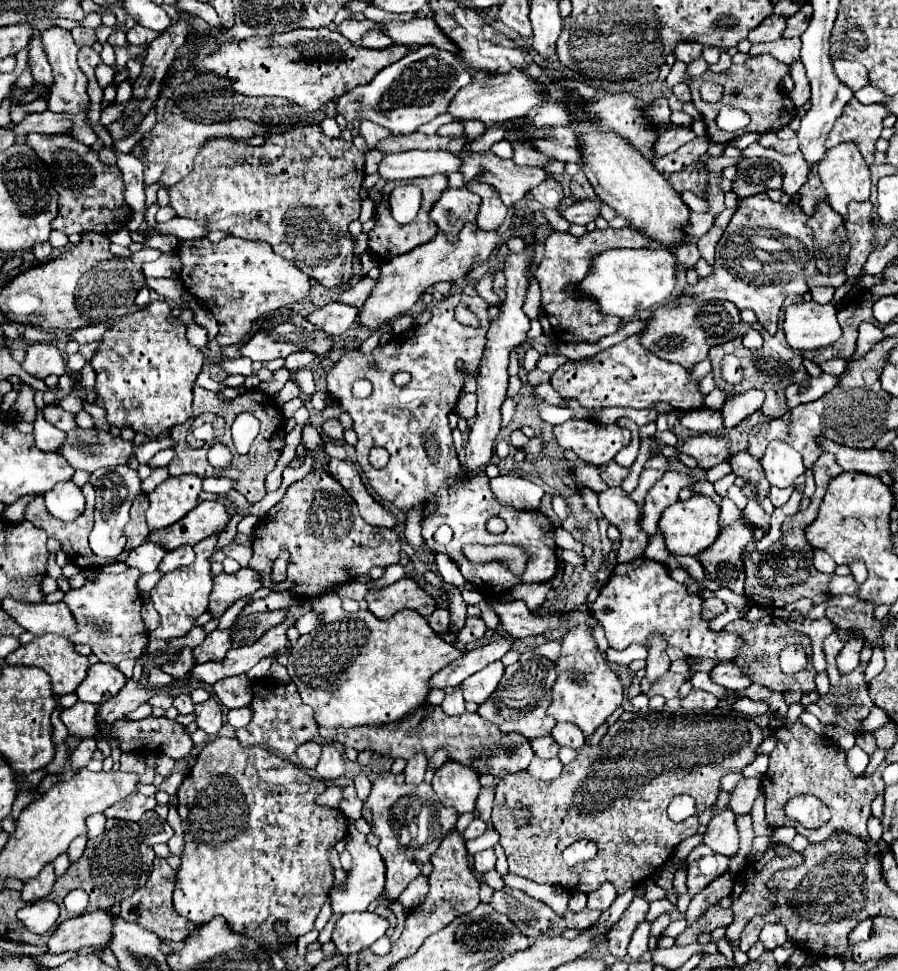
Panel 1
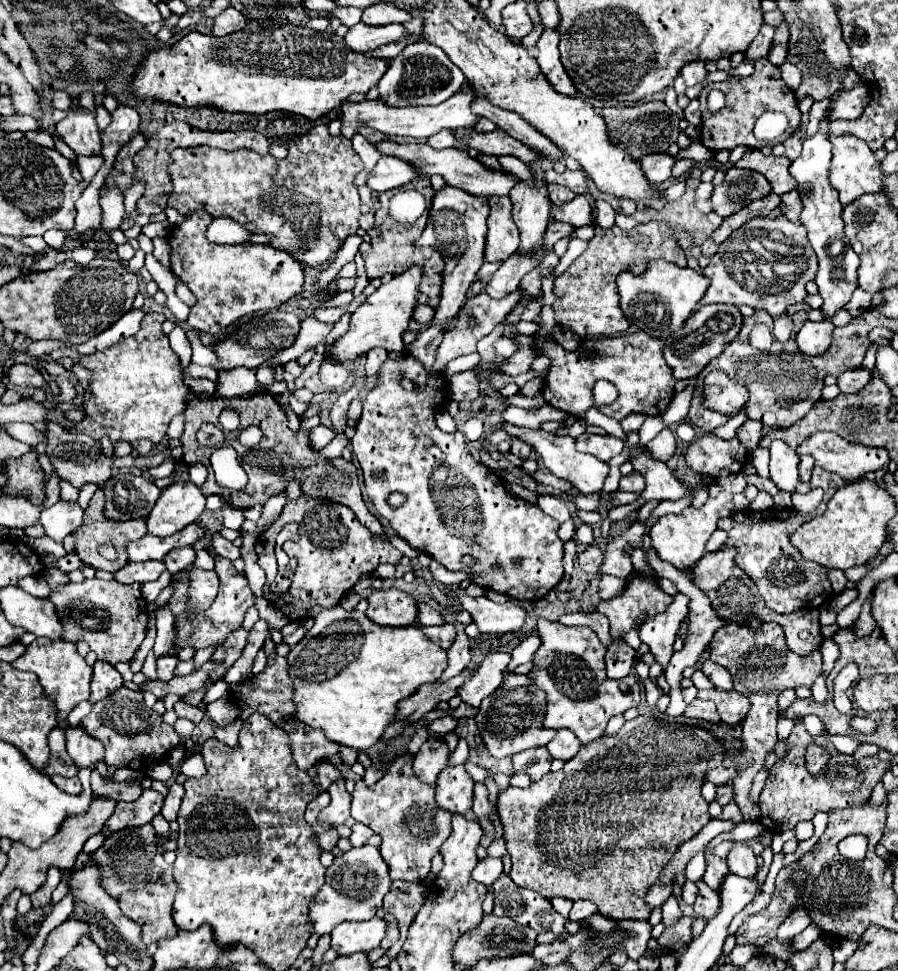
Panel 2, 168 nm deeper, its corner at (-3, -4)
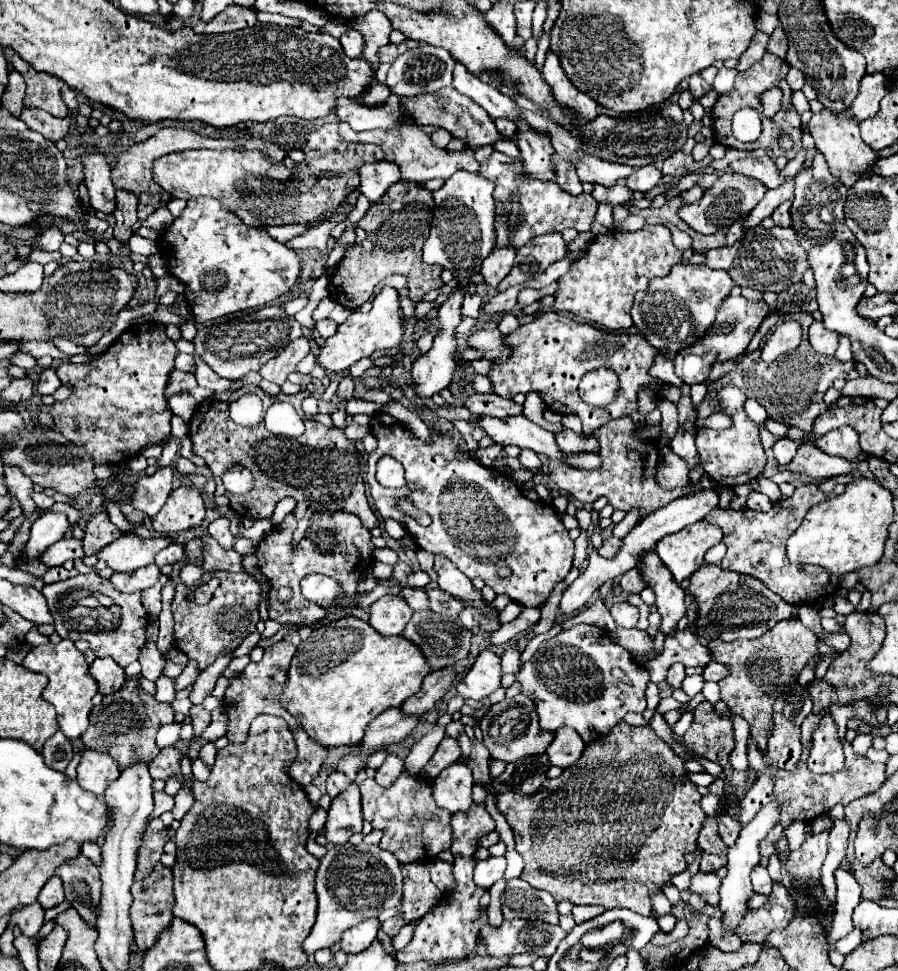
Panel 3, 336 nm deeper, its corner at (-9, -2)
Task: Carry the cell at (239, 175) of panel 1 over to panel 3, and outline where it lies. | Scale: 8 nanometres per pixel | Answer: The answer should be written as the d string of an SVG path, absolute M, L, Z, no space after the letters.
M338 122L324 124L310 132L302 150L304 162L294 168L286 168L258 150L172 152L154 162L154 180L174 198L216 198L226 210L232 210L248 226L310 226L316 224L326 212L332 212L344 196L358 188L362 164L370 160L384 160L382 150L374 144L346 142L338 134Z

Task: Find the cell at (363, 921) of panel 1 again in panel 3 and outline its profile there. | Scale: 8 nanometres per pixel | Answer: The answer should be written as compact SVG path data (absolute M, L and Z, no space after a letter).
M372 918L372 920L364 920L360 922L358 926L352 926L348 928L344 934L342 934L342 950L346 954L356 954L356 952L362 952L366 950L374 940L376 940L376 934L380 930L380 922L378 918Z

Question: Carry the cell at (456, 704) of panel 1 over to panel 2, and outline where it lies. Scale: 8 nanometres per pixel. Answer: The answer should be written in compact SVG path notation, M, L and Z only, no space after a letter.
M442 716L442 718L434 720L434 722L430 722L428 732L430 732L430 738L442 738L448 732L452 732L454 728L456 728L456 720L452 716Z

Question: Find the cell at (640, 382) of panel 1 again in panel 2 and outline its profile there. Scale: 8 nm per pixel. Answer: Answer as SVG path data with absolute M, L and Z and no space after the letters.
M634 332L634 334L622 334L614 338L602 338L602 340L592 340L586 338L582 340L582 346L576 350L566 350L558 342L546 338L538 338L534 342L534 352L538 348L538 356L550 358L550 370L548 376L544 378L544 388L542 396L544 400L566 412L572 414L574 418L582 418L586 410L594 406L594 384L596 380L608 380L616 386L618 398L614 404L608 406L598 406L598 410L610 418L622 420L632 412L640 414L662 414L672 398L672 388L676 384L668 364L662 358L665 341L652 338L646 332Z

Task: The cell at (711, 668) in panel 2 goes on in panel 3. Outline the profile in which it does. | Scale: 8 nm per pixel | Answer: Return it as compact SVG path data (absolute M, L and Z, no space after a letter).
M686 628L684 632L674 632L668 640L664 640L664 654L660 654L654 662L650 662L650 680L654 684L662 682L666 678L666 670L672 664L684 664L684 666L708 666L712 662L710 652L706 646L698 642L696 636Z

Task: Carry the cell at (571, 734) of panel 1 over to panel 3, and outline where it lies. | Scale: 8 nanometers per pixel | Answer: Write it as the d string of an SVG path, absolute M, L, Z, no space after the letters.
M560 728L560 730L554 732L554 740L548 746L546 754L548 754L548 758L550 758L550 762L554 766L568 768L570 764L574 764L582 756L584 748L586 748L586 744L576 734L576 730L572 730L572 728Z

